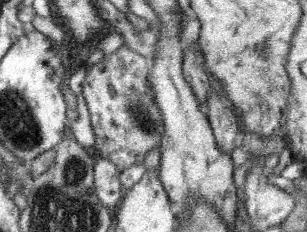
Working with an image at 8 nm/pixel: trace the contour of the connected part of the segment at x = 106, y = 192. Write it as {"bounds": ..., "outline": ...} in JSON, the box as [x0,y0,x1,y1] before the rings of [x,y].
{"bounds":[93,158,125,212],"outline":[[[96,158],[93,165],[94,187],[100,203],[115,212],[125,189],[120,183],[121,170],[108,159]]]}

